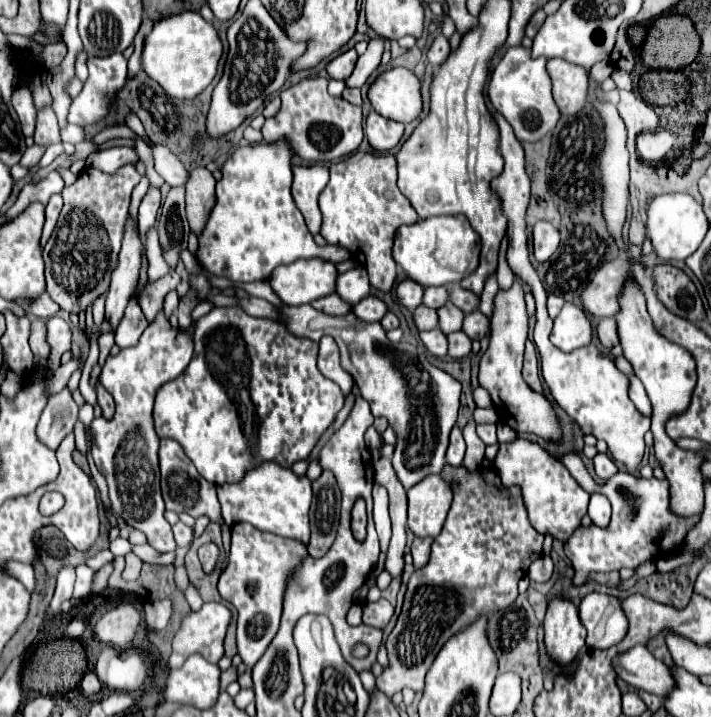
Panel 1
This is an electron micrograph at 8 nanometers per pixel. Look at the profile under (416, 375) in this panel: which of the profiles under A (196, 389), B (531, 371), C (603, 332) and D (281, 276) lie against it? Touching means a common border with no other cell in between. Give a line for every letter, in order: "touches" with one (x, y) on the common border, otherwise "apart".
A: touches (294, 334)
B: apart
C: apart
D: touches (296, 305)

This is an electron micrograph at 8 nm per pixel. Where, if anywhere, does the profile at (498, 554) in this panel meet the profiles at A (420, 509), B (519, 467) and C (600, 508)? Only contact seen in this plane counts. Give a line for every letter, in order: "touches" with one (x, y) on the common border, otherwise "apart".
A: touches (450, 503)
B: touches (522, 499)
C: apart

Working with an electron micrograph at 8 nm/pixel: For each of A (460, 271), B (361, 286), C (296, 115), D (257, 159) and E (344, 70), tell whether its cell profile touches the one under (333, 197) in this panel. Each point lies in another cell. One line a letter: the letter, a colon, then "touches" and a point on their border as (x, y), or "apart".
A: touches (393, 240)
B: touches (367, 273)
C: touches (344, 157)
D: touches (342, 247)
E: apart

